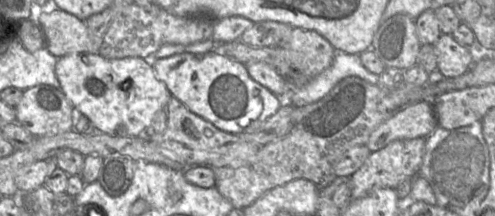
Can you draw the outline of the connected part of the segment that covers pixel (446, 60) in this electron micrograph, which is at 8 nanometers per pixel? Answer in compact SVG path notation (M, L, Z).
M442 33L433 45L437 55L437 70L445 78L459 77L473 64L469 48L459 44L452 35Z

